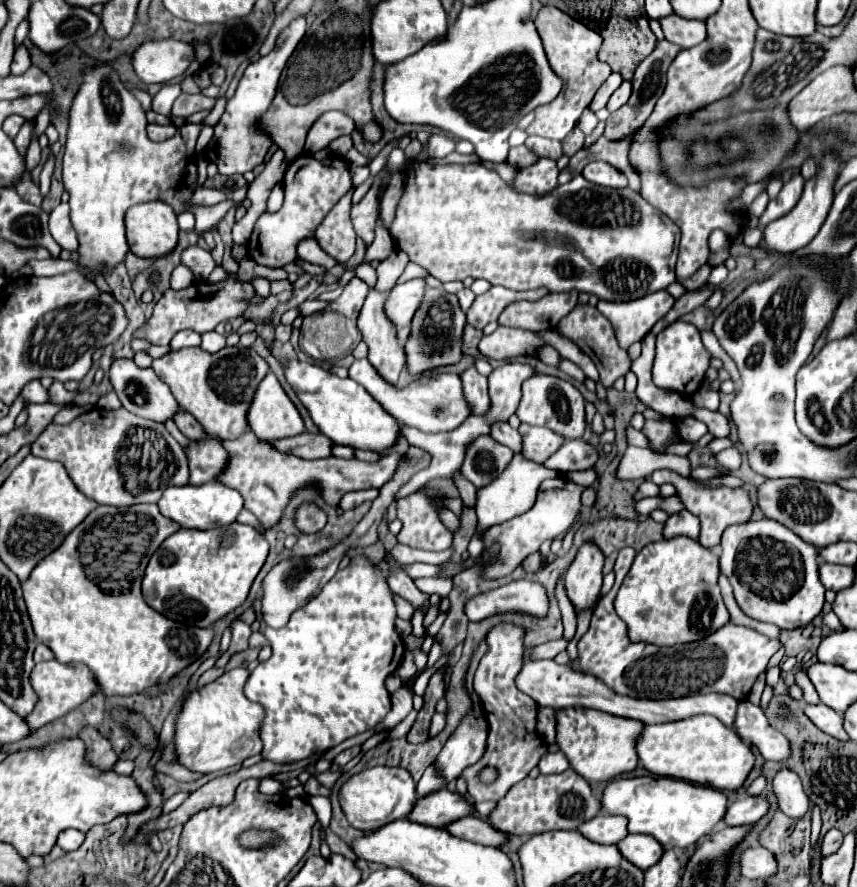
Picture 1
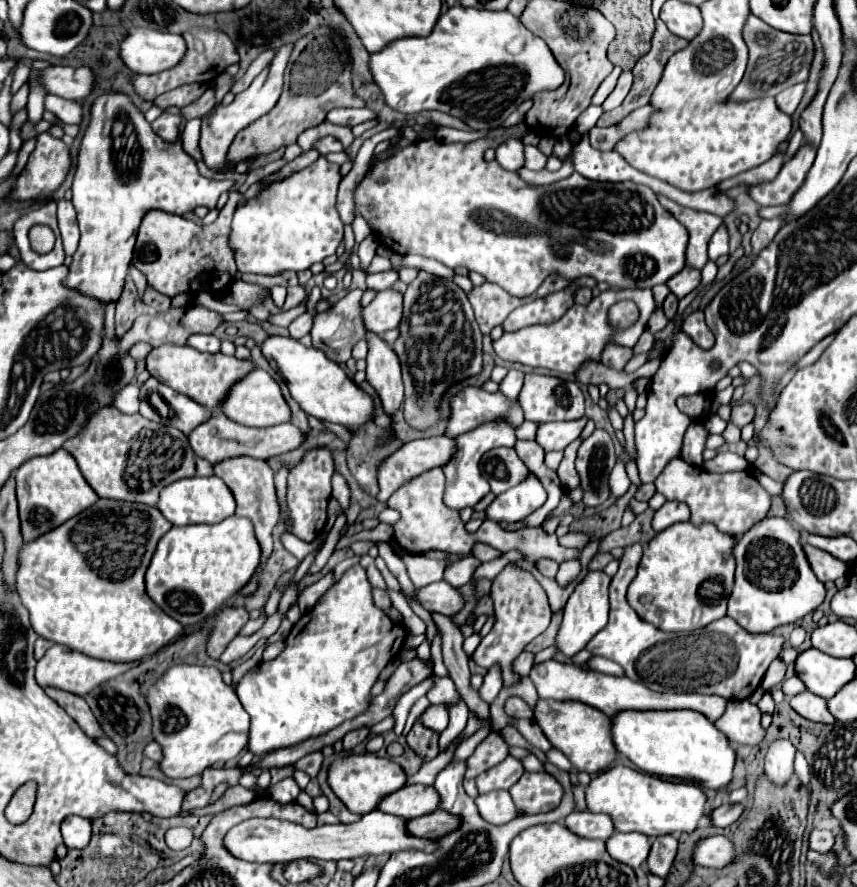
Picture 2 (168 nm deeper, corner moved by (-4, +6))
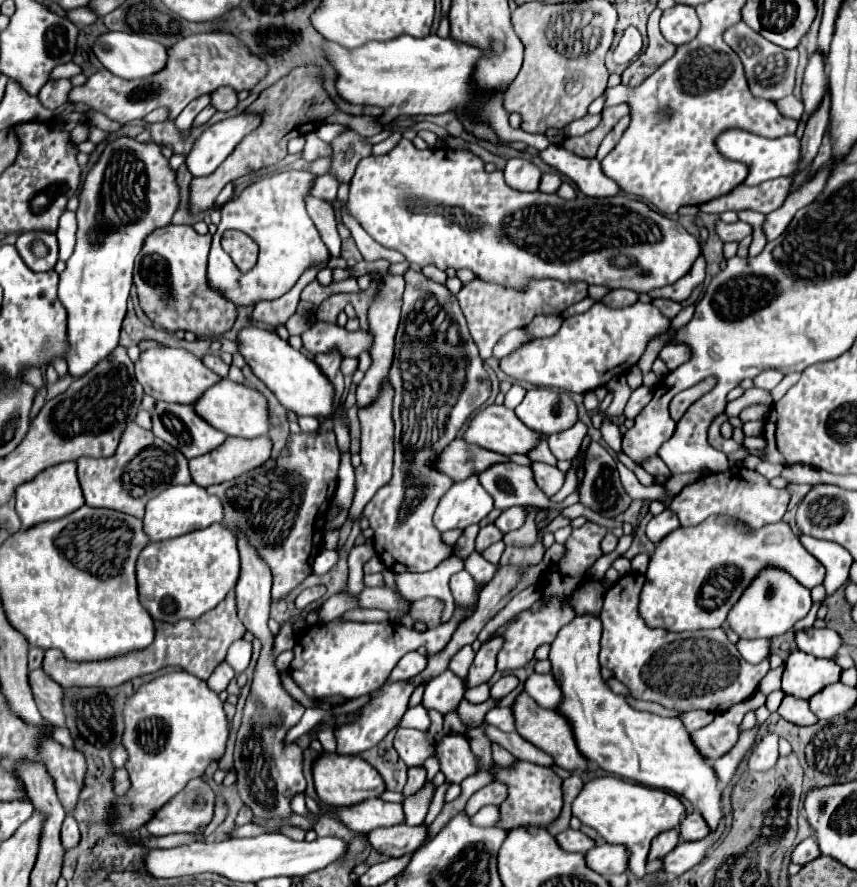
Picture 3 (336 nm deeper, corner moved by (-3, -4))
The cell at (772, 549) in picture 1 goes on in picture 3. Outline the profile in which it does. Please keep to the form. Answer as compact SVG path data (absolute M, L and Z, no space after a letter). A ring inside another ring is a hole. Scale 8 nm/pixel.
M777 568L763 570L751 586L743 592L739 602L729 610L727 624L739 634L739 638L773 638L793 628L797 620L811 610L811 594L793 576Z

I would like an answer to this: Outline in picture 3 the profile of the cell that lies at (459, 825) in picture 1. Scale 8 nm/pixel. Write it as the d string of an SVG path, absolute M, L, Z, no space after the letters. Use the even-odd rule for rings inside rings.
M397 824L391 828L375 828L375 832L369 832L367 838L371 846L387 858L399 858L419 848L419 844L427 838L427 828Z

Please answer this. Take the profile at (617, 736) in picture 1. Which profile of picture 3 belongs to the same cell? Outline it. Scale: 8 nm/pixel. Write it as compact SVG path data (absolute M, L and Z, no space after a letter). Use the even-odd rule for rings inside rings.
M521 692L515 698L511 710L513 710L513 718L515 718L515 730L519 736L529 740L543 752L551 754L555 764L565 770L569 770L569 772L587 770L587 760L583 760L583 756L579 756L579 750L575 748L575 742L571 740L571 726L567 724L567 720L563 720L563 716L559 716L555 710L539 708L539 704L535 704L535 700L531 700L531 696L527 696L527 692Z

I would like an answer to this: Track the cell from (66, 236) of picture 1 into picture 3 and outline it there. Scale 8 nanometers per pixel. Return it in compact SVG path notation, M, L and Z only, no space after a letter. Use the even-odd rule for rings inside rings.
M63 212L61 220L59 220L59 228L57 228L57 240L59 240L59 260L67 260L73 252L75 246L75 232L77 232L77 220L75 220L75 212Z

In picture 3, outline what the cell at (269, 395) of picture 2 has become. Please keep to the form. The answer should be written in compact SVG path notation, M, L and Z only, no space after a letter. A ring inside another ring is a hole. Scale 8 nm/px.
M221 380L221 382L213 384L211 388L207 388L207 392L203 392L203 396L193 404L193 410L199 418L203 418L213 428L225 432L227 436L255 438L255 436L267 434L269 426L271 426L269 416L267 416L265 396L249 386L235 384L231 380Z

